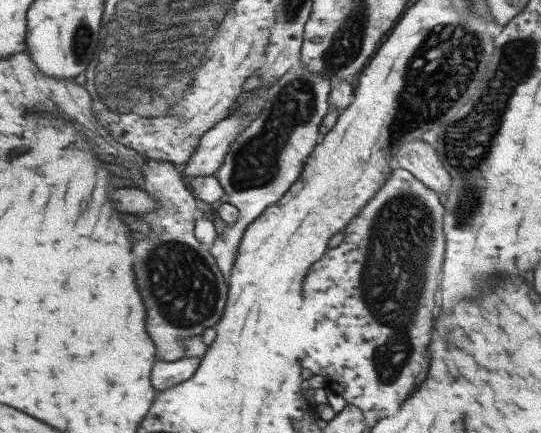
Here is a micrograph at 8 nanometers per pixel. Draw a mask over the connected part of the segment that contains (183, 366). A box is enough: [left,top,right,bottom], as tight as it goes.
[154,357,203,392]

